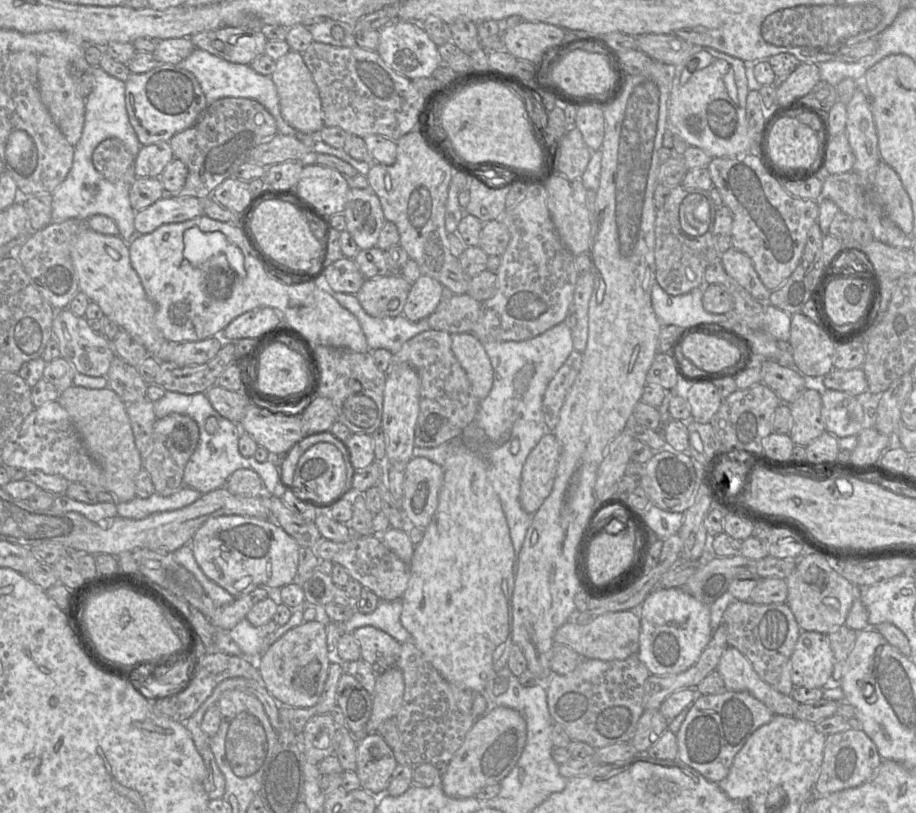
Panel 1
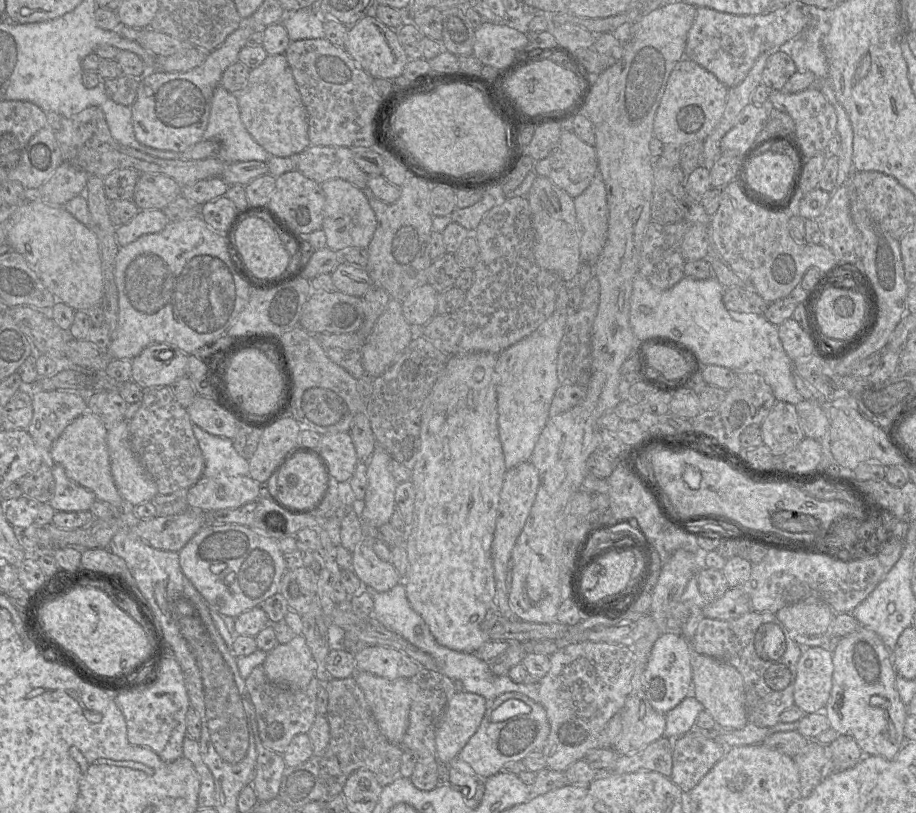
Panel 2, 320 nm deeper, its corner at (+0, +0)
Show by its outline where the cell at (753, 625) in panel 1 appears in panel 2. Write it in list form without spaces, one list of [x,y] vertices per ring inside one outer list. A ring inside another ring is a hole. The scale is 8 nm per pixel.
[[[750,610],[729,620],[703,618],[690,641],[690,646],[693,653],[704,654],[724,661],[741,673],[744,680],[745,710],[748,723],[771,728],[780,721],[780,714],[794,705],[797,662],[803,648],[792,639],[789,631],[775,613]]]

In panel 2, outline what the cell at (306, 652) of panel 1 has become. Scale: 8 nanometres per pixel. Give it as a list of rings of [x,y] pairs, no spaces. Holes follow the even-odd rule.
[[[302,634],[286,644],[276,645],[268,652],[262,666],[271,683],[291,690],[305,690],[311,680],[316,678],[316,662]]]

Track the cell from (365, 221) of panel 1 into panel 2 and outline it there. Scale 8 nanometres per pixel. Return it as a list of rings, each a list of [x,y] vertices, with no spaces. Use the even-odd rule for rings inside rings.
[[[341,178],[329,179],[321,188],[325,196],[321,229],[326,235],[326,247],[342,254],[351,247],[368,248],[377,219],[365,191]]]

